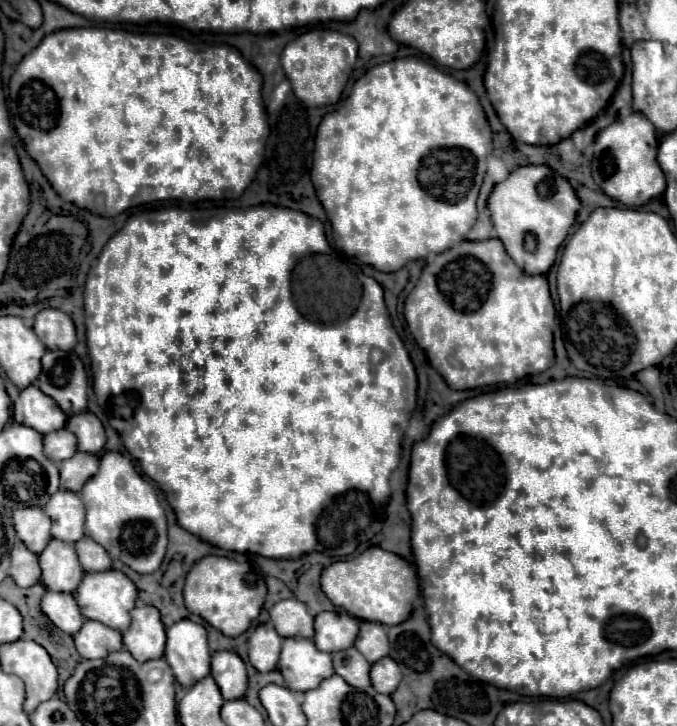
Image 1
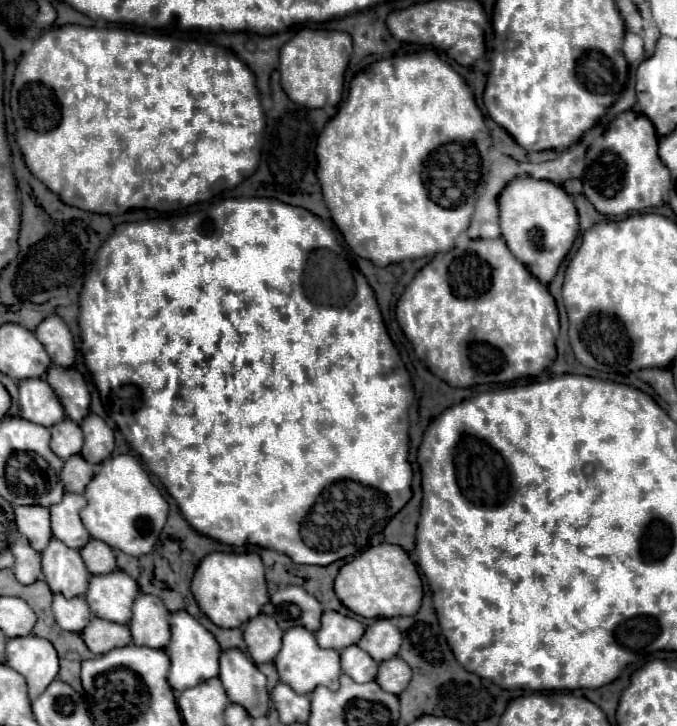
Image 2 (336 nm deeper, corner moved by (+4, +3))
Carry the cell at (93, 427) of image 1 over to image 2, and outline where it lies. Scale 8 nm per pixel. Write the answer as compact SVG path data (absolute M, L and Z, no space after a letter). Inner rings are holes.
M88 415L86 421L80 423L84 431L84 447L80 455L90 463L104 461L114 451L114 431L106 425L106 421L98 415Z

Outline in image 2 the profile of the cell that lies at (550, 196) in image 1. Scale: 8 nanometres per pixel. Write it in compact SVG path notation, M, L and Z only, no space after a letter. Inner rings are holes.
M516 177L500 193L498 205L500 229L508 249L536 279L548 285L578 235L578 213L572 197L552 181Z

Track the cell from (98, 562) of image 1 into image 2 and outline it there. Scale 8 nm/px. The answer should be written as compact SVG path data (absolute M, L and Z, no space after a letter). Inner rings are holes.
M90 539L90 541L86 543L86 547L80 549L80 555L82 555L82 561L84 561L86 569L88 569L92 575L112 573L112 571L116 569L114 551L112 551L104 541Z

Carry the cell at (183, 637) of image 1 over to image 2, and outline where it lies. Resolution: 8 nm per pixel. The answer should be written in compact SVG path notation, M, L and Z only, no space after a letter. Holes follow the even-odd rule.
M176 611L170 615L170 629L172 629L172 639L170 645L166 647L166 653L172 661L170 673L168 673L168 683L176 691L190 689L206 679L212 679L218 675L218 657L220 657L220 647L214 639L214 635L204 629L190 613L186 611Z

